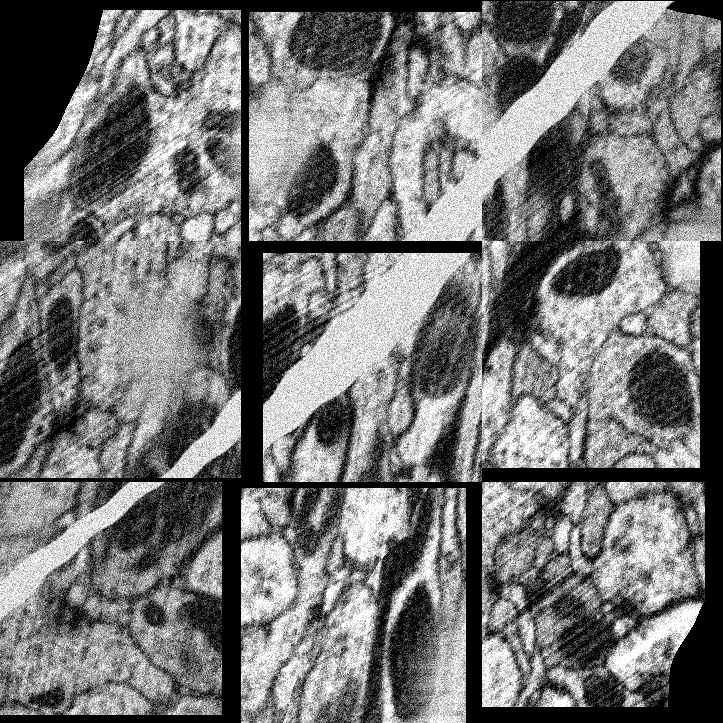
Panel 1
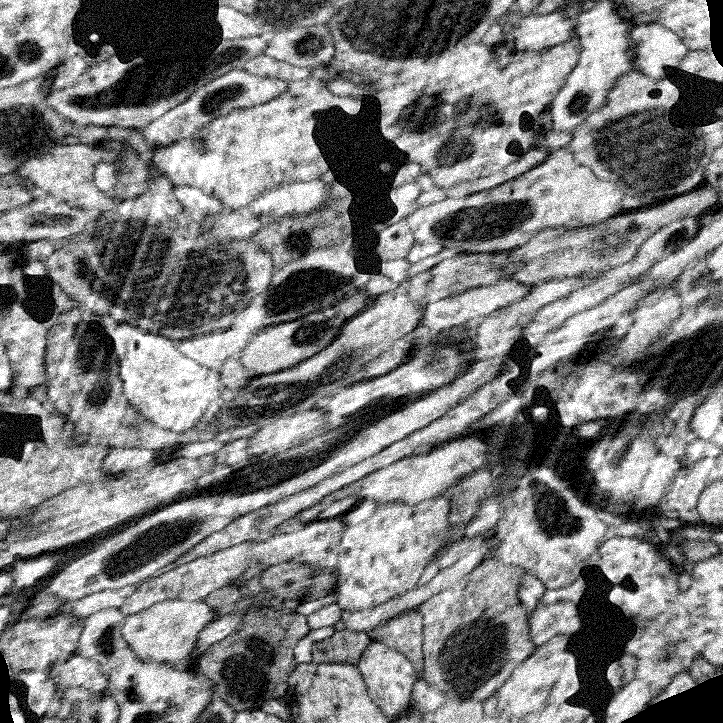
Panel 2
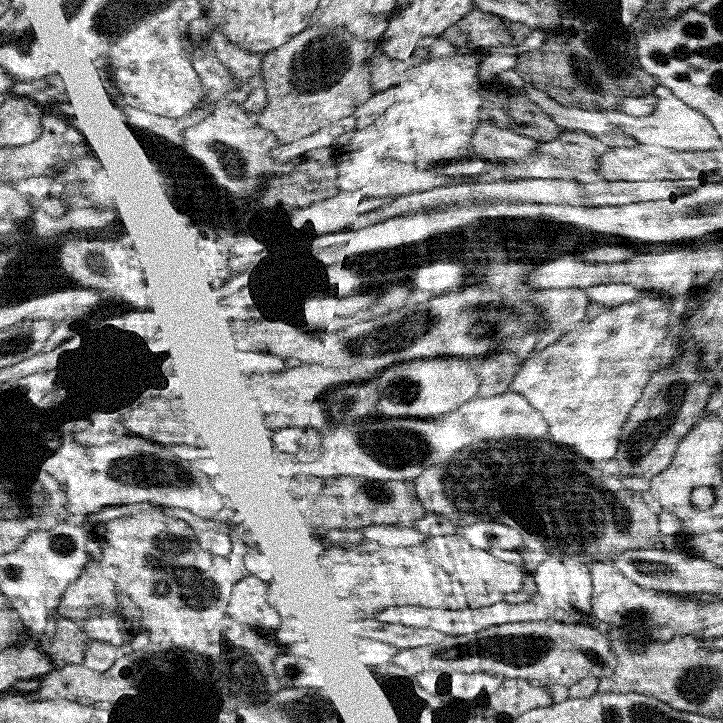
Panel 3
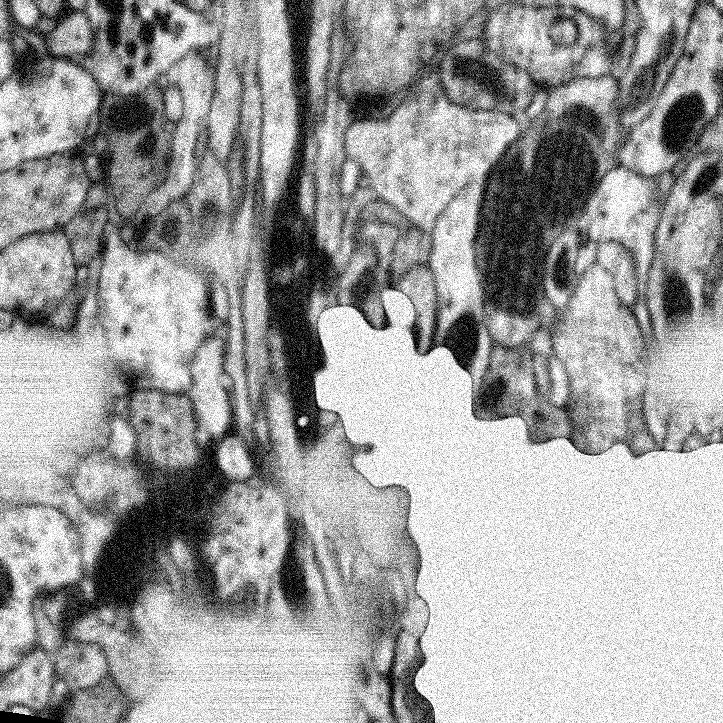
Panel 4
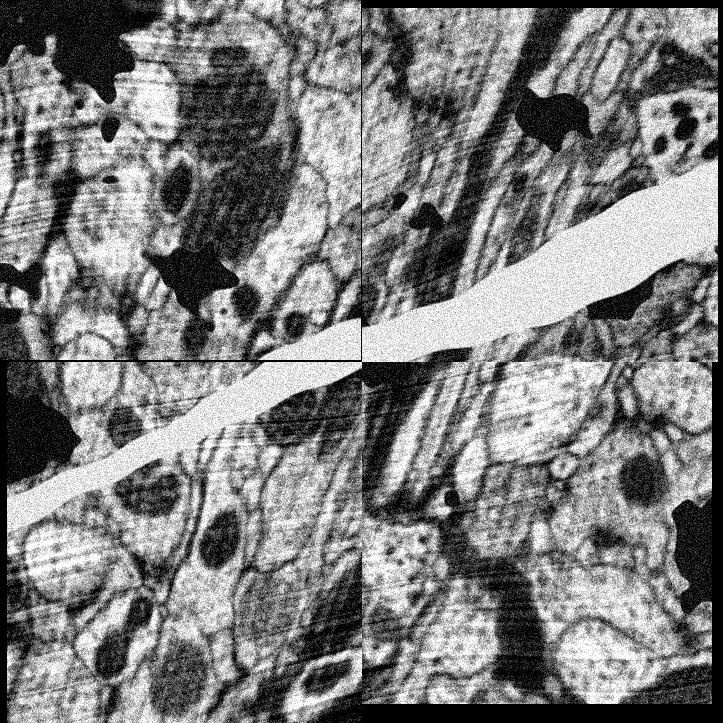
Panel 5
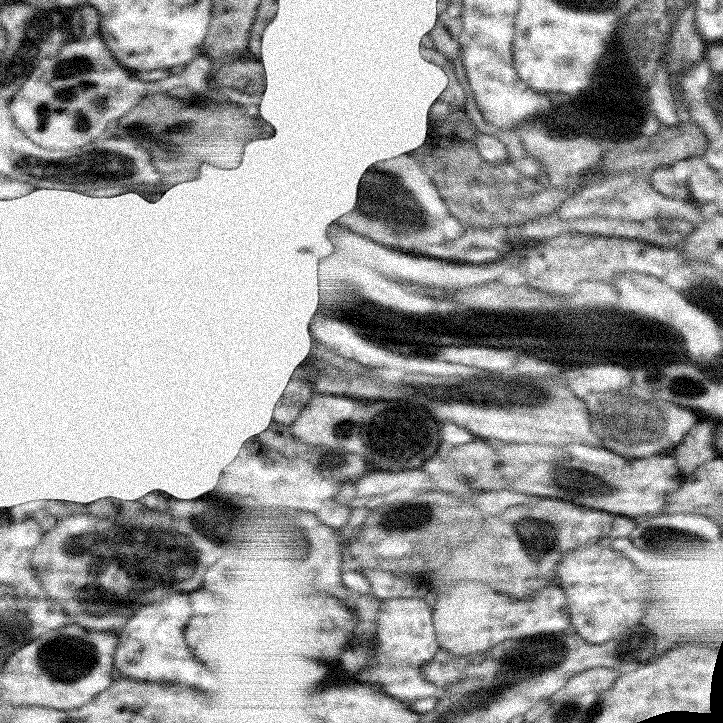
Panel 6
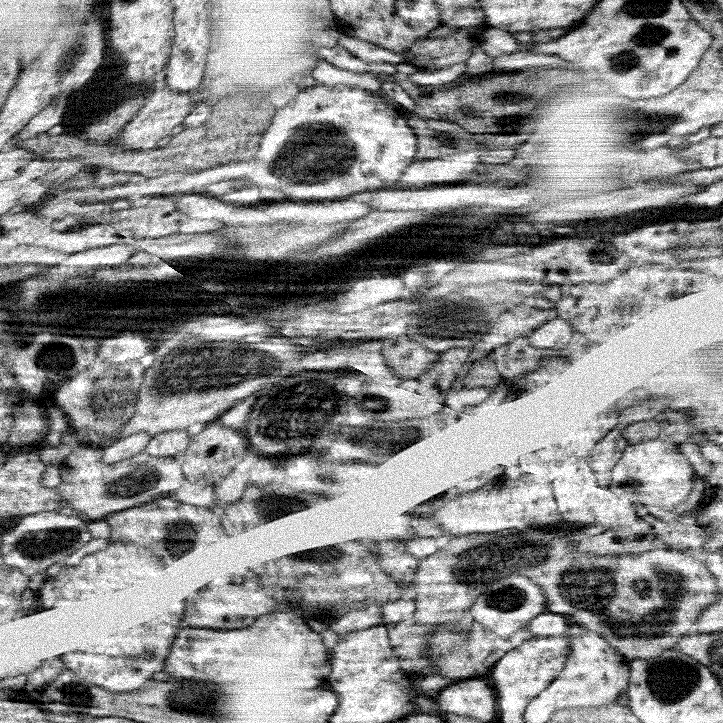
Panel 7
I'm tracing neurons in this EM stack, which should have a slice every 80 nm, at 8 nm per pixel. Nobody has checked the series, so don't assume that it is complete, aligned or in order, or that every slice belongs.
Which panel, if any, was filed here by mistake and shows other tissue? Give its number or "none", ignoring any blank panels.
none

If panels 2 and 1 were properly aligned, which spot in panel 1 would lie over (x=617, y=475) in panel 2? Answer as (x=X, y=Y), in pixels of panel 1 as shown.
(x=617, y=196)

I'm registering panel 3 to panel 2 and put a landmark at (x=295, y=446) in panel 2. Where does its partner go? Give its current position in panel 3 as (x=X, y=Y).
(x=501, y=249)

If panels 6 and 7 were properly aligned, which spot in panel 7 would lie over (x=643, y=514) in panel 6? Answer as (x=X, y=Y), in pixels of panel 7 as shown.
(x=90, y=512)

